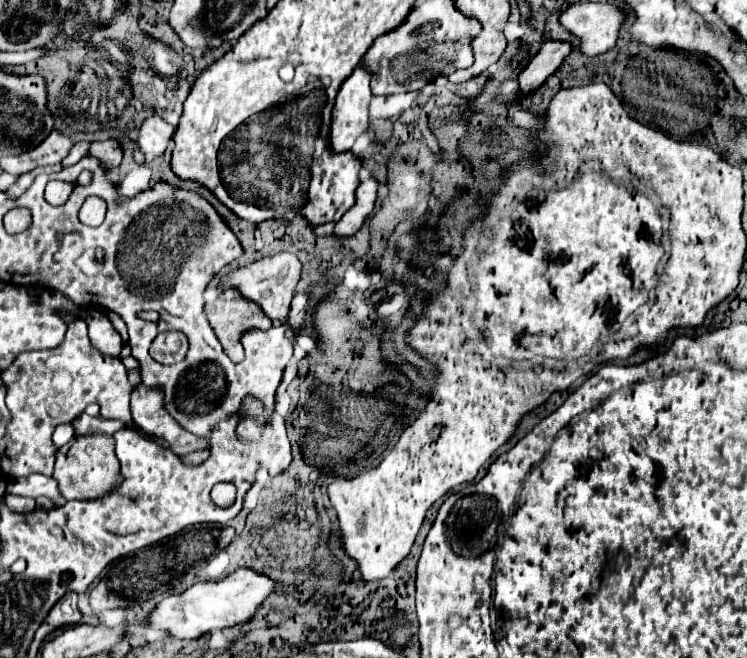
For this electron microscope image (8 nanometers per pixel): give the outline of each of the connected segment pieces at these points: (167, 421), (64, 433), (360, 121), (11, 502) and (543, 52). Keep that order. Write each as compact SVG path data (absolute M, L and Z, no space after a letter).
M136 386L130 400L132 422L140 426L146 434L164 438L176 454L188 454L194 450L208 450L196 436L184 432L170 416L164 412L164 394L158 388Z
M62 424L62 426L56 428L52 440L54 440L54 444L56 444L58 448L62 448L68 440L72 440L72 436L74 436L74 428L72 428L72 424Z
M356 68L340 86L332 108L330 148L334 154L348 152L356 138L366 132L370 100L370 76L364 68Z
M6 494L6 504L14 510L14 512L26 512L26 510L34 510L36 504L32 498L24 498L24 496L12 496Z
M546 40L536 56L530 58L530 62L522 68L518 74L518 96L522 98L530 94L532 90L540 88L542 82L554 74L554 70L562 64L562 60L570 54L570 46L558 40Z

